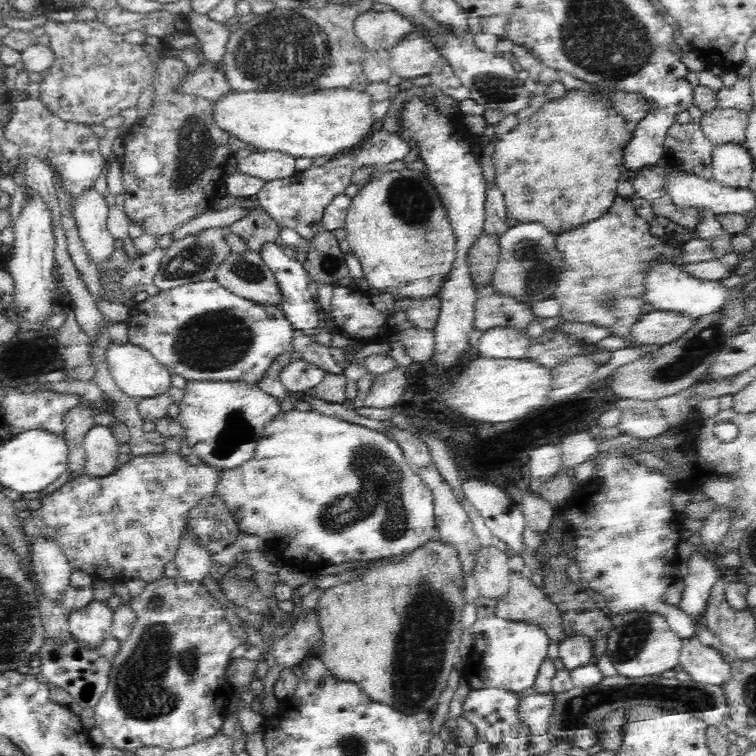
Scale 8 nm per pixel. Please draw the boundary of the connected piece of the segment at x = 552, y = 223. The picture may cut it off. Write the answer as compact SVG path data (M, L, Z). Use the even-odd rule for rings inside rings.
M568 90L568 96L558 100L558 102L542 103L536 113L528 118L520 120L510 132L504 134L498 139L493 153L493 163L496 166L496 182L500 191L503 192L507 216L509 219L518 220L520 223L538 223L550 233L558 238L566 233L572 233L583 227L589 226L592 222L598 221L604 214L609 214L610 208L614 205L615 199L618 197L617 186L620 182L620 177L624 177L624 153L625 146L630 140L633 123L629 123L624 119L624 116L618 115L618 112L612 107L614 100L608 94L603 94L599 90L595 92L582 90Z

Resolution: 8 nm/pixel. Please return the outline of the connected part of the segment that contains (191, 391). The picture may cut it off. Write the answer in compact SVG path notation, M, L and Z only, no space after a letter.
M187 381L186 387L184 388L184 396L179 402L179 413L176 417L179 425L186 431L186 442L189 444L186 451L194 452L201 462L206 466L213 466L213 470L217 472L224 472L224 470L232 470L238 468L238 466L243 466L244 463L248 462L255 453L255 448L258 442L258 439L261 437L262 429L267 422L270 422L280 411L280 402L281 400L269 395L264 392L258 385L251 385L247 382L194 382Z

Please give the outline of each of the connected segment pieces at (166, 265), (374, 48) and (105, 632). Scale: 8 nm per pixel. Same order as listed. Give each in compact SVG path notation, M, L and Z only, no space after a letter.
M218 226L218 228L203 230L198 234L188 234L180 240L172 242L166 249L167 254L162 260L159 274L153 279L153 284L160 290L170 290L184 284L216 279L220 269L217 262L220 262L223 258L228 259L233 256L232 248L228 244L228 236L232 236L232 233L230 227Z
M372 9L354 22L354 28L357 39L370 53L391 51L414 31L413 26L397 12L375 12Z
M92 600L82 610L68 614L73 639L84 649L95 650L111 637L113 610L104 602Z

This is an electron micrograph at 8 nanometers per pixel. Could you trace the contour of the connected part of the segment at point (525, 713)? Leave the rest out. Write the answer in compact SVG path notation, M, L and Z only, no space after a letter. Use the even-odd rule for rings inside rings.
M529 691L520 693L516 717L526 727L530 736L546 734L548 716L554 710L552 707L554 696L556 696L554 693L552 695L536 695Z

